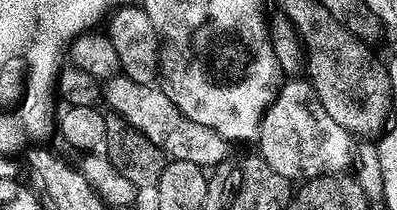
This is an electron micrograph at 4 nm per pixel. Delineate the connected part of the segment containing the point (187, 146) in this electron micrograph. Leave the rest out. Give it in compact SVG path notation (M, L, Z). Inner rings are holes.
M124 75L106 78L101 85L101 97L116 113L118 120L135 129L153 147L163 152L164 158L185 163L197 163L214 167L226 161L229 156L228 142L207 127L193 123L166 98L158 84L137 83Z

